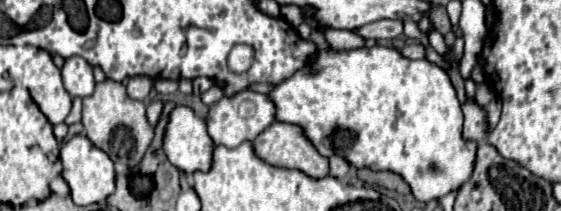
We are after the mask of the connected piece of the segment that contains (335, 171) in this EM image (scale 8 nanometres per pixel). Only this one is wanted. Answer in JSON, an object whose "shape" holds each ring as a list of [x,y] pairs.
{"shape":[[[332,156],[330,158],[330,176],[340,180],[340,178],[346,176],[348,170],[350,170],[350,164],[344,158],[340,158],[340,156]]]}

